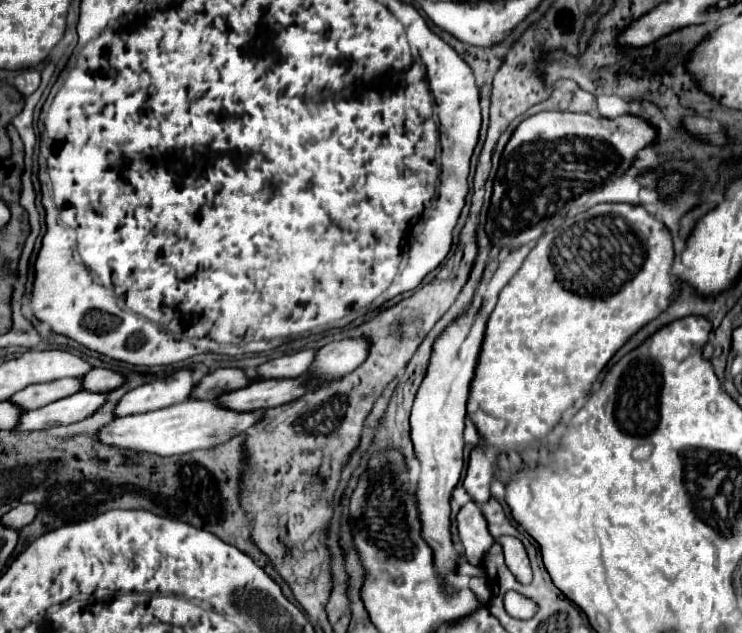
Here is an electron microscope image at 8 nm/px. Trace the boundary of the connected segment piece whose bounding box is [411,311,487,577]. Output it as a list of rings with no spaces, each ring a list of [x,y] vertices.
[[[463,311],[453,323],[447,325],[447,329],[433,343],[427,375],[417,391],[411,411],[411,441],[421,461],[421,475],[417,485],[419,517],[423,523],[423,537],[435,553],[435,565],[441,577],[445,577],[449,571],[455,571],[457,565],[457,551],[449,533],[449,499],[463,469],[465,407],[481,351],[481,341],[485,337],[485,325],[487,315],[481,311]]]

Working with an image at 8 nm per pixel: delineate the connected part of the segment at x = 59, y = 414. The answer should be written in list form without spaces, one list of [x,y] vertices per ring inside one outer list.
[[[79,391],[77,395],[69,395],[67,399],[59,399],[47,407],[23,411],[23,419],[19,421],[17,431],[41,431],[55,425],[77,423],[95,413],[105,403],[105,397],[107,395],[103,393]]]

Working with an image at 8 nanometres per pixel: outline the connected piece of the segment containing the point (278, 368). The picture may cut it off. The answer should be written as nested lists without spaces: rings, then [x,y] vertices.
[[[301,351],[293,355],[283,355],[277,359],[271,359],[255,369],[255,381],[263,379],[293,379],[299,377],[311,367],[315,357],[315,351]]]

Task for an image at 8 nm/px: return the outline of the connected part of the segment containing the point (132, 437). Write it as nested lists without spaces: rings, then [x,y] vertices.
[[[187,401],[177,403],[171,407],[165,407],[161,411],[141,413],[141,415],[127,415],[117,417],[115,421],[107,423],[107,427],[97,431],[97,441],[105,445],[115,445],[131,451],[147,451],[153,455],[185,455],[197,449],[215,447],[219,443],[229,441],[235,435],[241,435],[247,431],[247,427],[253,427],[261,417],[259,413],[235,413],[221,409],[215,401]]]

